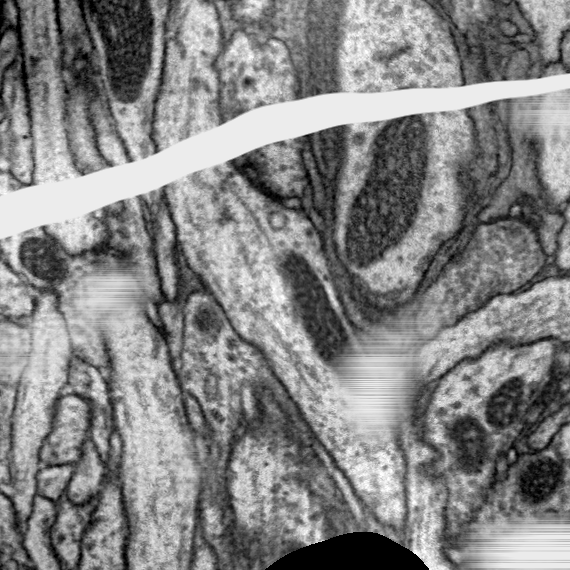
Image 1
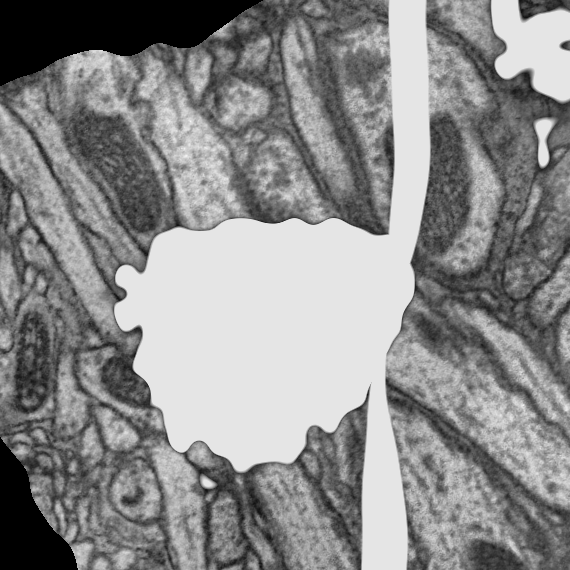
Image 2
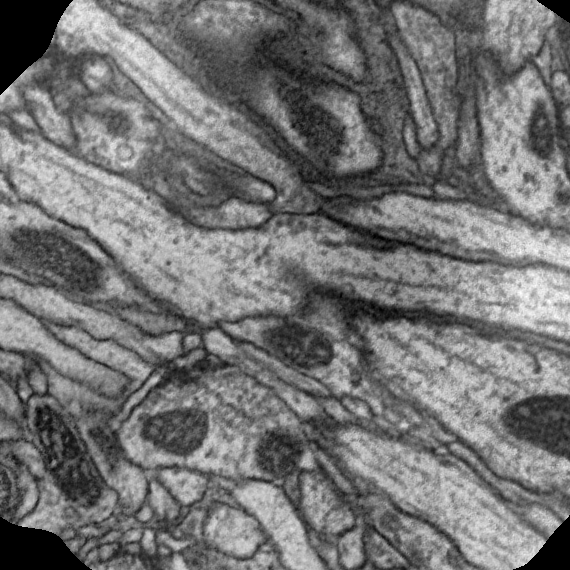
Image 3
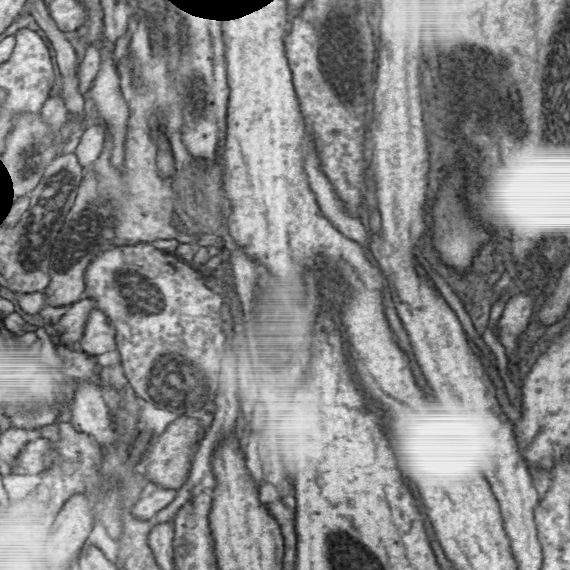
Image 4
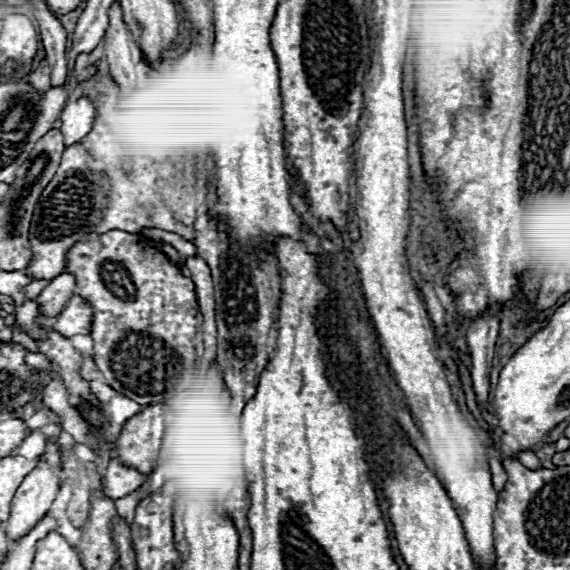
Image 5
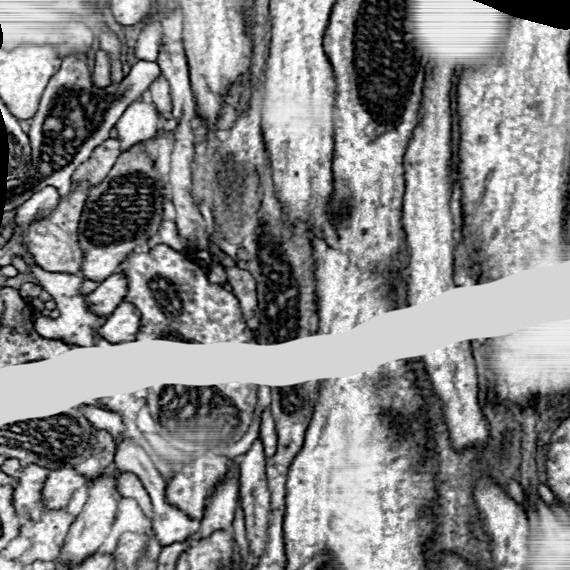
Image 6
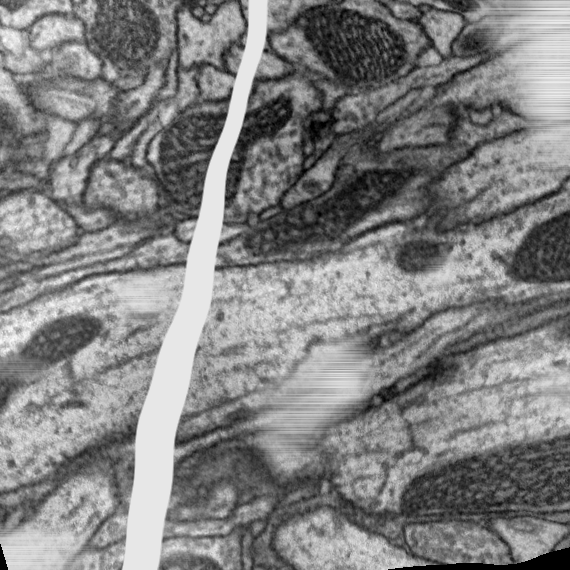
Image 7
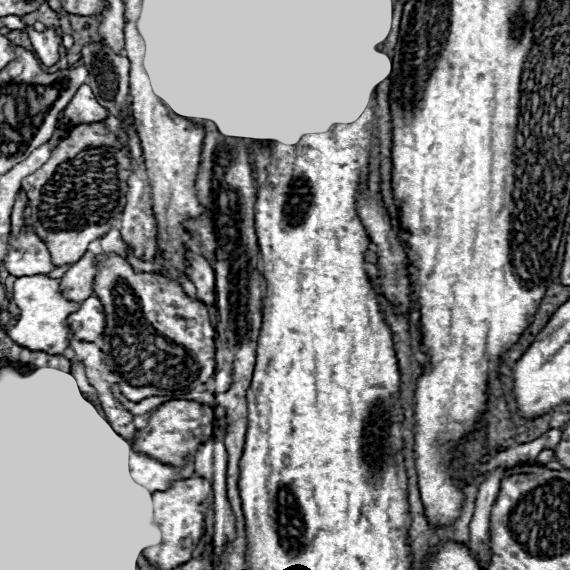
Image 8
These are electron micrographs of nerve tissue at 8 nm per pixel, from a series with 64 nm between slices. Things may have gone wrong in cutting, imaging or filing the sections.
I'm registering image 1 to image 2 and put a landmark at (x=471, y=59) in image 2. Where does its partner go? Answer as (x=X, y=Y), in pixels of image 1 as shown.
(x=453, y=58)

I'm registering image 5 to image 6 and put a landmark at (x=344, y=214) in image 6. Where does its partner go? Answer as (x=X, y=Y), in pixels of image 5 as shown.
(x=296, y=200)

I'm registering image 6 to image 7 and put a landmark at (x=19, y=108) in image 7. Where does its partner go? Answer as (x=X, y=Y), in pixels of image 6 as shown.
(x=95, y=556)

